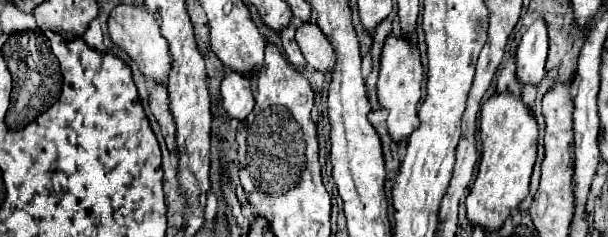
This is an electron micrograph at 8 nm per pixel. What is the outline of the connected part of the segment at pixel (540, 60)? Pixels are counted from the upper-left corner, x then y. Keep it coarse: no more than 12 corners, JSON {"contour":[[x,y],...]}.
{"contour":[[536,19],[516,51],[520,83],[544,77],[548,33]]}

